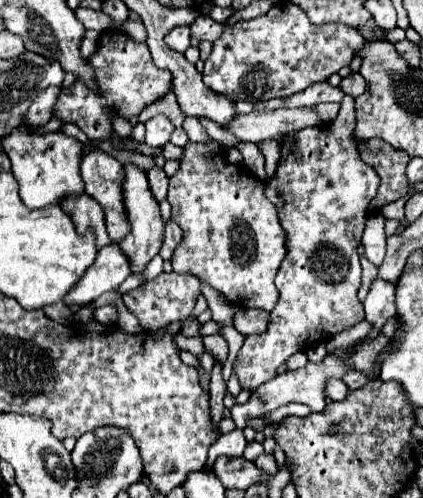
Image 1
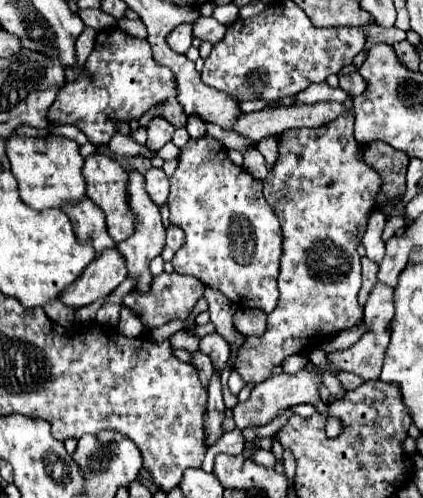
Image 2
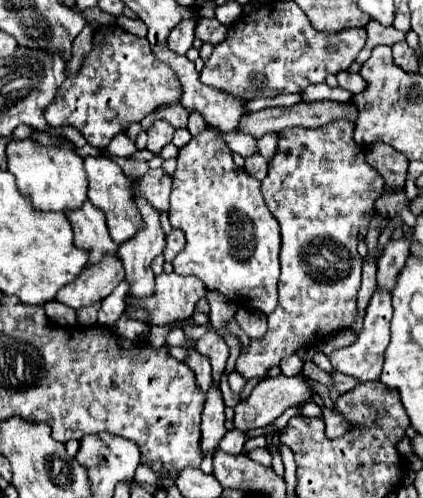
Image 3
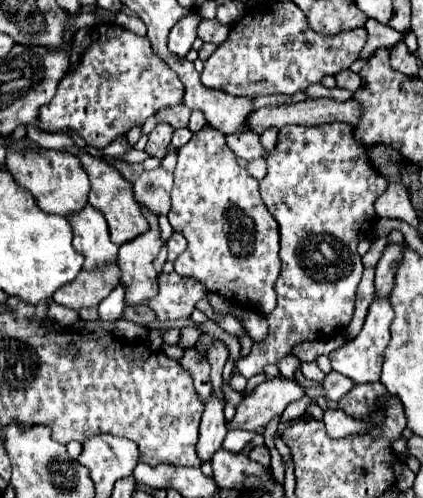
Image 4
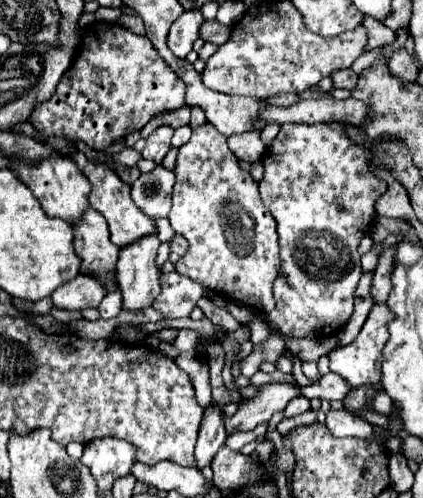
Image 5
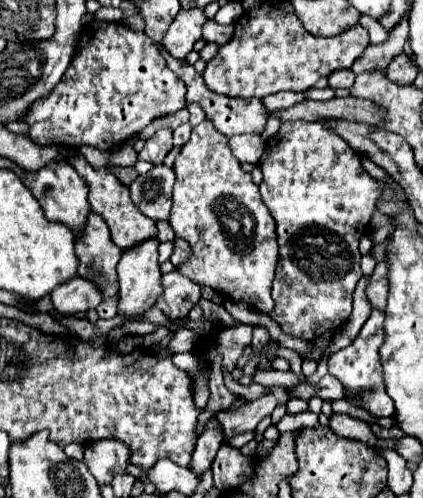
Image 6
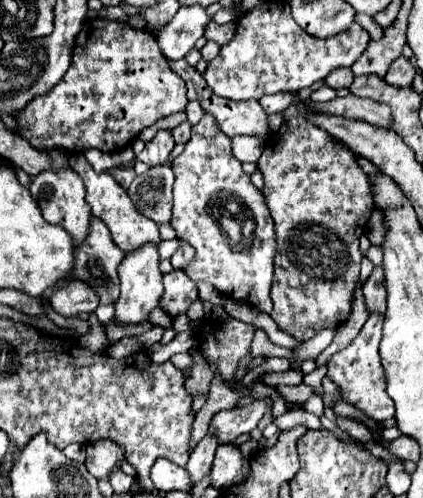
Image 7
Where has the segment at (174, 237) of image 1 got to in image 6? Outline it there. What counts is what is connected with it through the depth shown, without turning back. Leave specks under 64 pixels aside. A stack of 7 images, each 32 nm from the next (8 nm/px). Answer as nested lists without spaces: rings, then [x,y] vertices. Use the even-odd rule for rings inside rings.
[[[174,238],[174,252],[172,252],[172,256],[170,256],[170,262],[172,262],[174,266],[178,266],[178,264],[182,264],[188,256],[190,256],[190,246],[188,246],[188,242],[186,242],[184,238]]]

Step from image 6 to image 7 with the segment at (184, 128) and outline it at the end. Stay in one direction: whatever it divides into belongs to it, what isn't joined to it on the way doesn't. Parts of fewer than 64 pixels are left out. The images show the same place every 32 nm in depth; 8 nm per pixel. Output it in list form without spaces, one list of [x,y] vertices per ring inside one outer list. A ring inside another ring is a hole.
[[[182,122],[180,126],[176,126],[176,128],[172,130],[176,144],[186,144],[186,142],[190,140],[190,128],[192,128],[192,126],[190,126],[188,122]]]

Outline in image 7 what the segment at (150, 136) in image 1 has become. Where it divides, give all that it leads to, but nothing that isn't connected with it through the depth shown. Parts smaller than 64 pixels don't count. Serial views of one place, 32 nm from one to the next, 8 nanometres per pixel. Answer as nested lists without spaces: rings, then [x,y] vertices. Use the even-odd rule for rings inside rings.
[[[158,130],[156,136],[146,142],[146,148],[138,154],[138,160],[150,164],[150,166],[158,166],[158,164],[164,164],[168,154],[172,152],[174,148],[174,138],[172,138],[172,132],[170,130]]]

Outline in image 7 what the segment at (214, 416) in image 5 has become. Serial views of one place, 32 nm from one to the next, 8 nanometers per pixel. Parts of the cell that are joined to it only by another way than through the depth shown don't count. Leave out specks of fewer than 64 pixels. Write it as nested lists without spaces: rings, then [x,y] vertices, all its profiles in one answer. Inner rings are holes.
[[[210,432],[198,442],[198,446],[194,448],[194,452],[190,454],[190,460],[186,464],[186,470],[190,472],[192,476],[192,482],[200,482],[212,468],[212,460],[214,460],[214,454],[216,454],[216,448],[218,448],[218,440],[216,436],[212,436]]]

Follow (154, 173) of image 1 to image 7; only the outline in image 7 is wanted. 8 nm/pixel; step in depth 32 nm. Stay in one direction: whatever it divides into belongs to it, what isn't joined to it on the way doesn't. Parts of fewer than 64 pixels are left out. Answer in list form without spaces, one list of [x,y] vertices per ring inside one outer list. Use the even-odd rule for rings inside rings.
[[[154,166],[146,174],[136,176],[128,188],[134,206],[156,224],[168,222],[172,216],[172,184],[174,172],[170,166]]]

